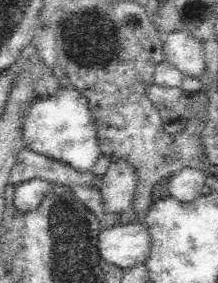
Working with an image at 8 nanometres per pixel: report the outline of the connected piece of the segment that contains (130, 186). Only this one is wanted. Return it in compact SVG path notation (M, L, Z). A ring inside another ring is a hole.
M113 160L107 174L103 174L99 192L105 214L133 212L133 194L137 188L137 174L129 162Z

